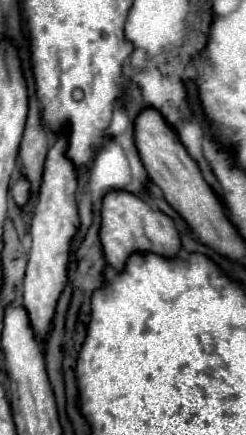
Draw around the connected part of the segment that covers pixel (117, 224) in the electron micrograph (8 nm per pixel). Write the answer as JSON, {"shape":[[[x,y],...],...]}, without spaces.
{"shape":[[[112,190],[102,200],[100,212],[100,242],[104,248],[106,262],[120,270],[124,268],[124,260],[132,252],[156,252],[160,256],[176,256],[180,250],[180,236],[174,226],[174,220],[160,210],[152,210],[140,196],[130,194],[126,190]]]}

